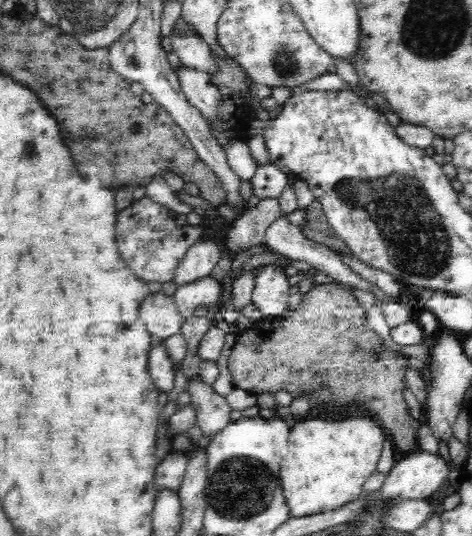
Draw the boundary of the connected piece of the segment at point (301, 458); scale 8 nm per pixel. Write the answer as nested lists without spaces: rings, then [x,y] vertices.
[[[346,415],[344,421],[320,419],[300,421],[291,427],[279,472],[289,517],[302,519],[336,511],[364,495],[363,486],[376,470],[385,443],[383,428],[371,415]]]

